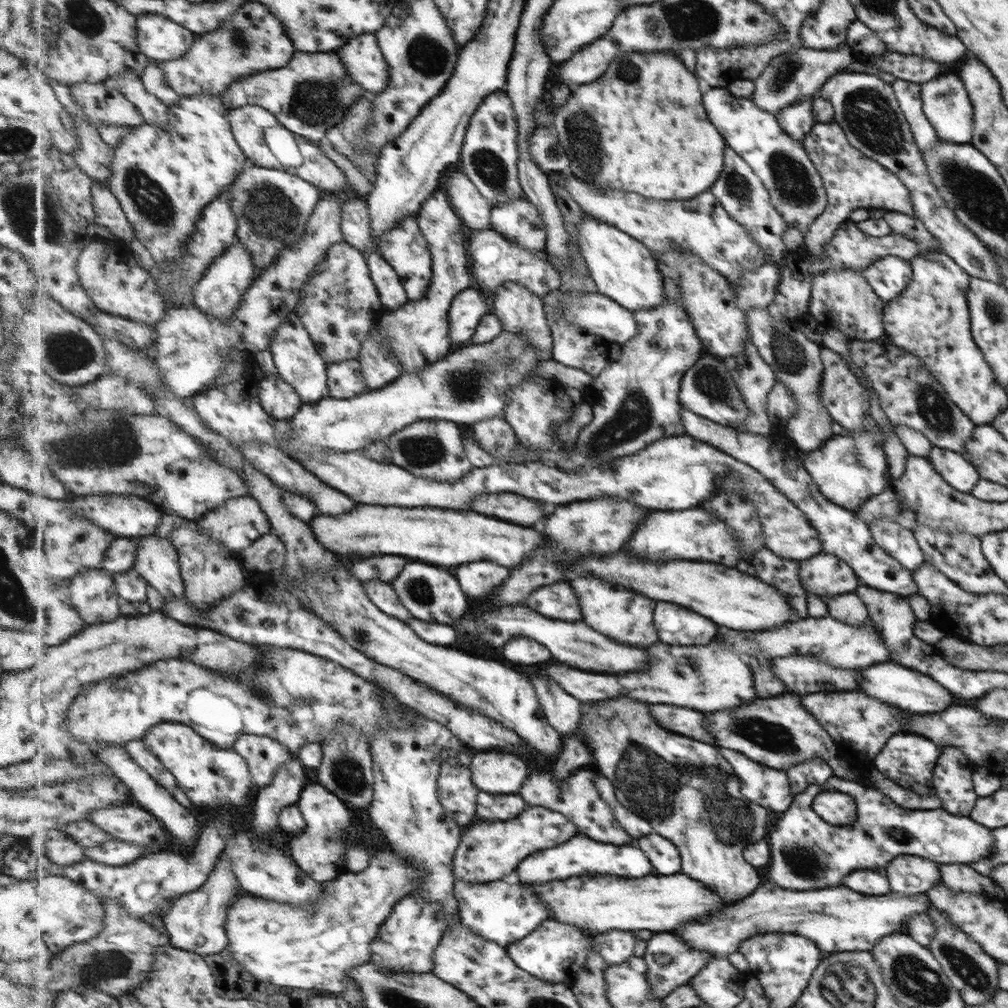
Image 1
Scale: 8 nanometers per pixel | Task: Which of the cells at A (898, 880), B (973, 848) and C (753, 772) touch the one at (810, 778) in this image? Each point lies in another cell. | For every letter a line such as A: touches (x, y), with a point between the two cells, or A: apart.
A: apart
B: touches (812, 784)
C: touches (788, 783)

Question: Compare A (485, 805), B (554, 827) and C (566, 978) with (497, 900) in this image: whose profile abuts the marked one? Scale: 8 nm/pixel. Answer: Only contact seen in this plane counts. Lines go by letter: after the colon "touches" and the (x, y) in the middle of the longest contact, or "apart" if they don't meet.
A: apart
B: touches (483, 881)
C: touches (529, 933)

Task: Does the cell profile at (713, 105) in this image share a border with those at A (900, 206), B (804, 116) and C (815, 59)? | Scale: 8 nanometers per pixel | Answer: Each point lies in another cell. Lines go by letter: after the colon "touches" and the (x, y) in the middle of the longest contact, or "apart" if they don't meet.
A: touches (820, 181)
B: touches (783, 131)
C: touches (760, 108)

